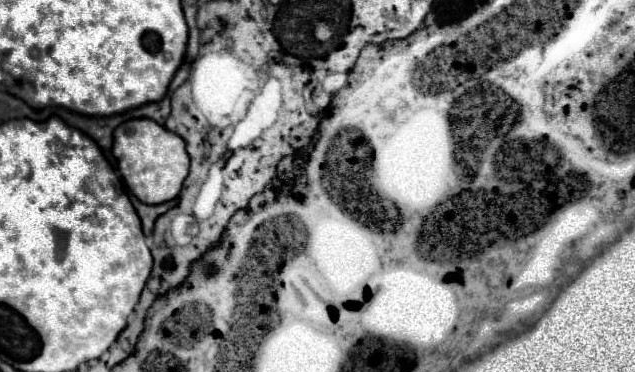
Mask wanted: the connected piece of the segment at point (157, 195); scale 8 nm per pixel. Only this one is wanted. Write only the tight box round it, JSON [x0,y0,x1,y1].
[112,118,190,204]

